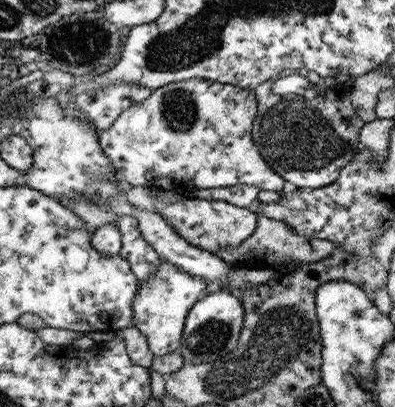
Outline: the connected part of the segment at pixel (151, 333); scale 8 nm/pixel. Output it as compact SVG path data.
M161 260L155 277L140 283L134 304L134 326L147 339L147 346L154 357L178 351L182 345L186 317L208 288L201 277L185 273L175 264Z

